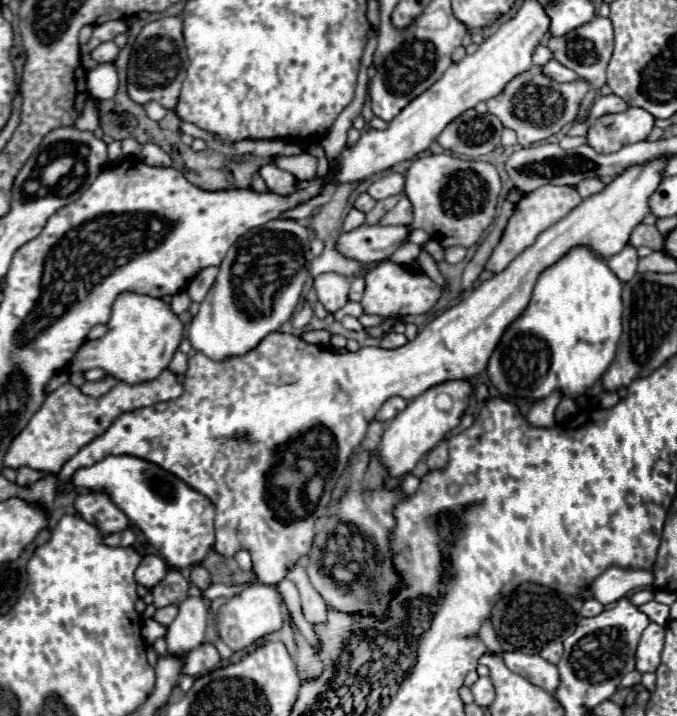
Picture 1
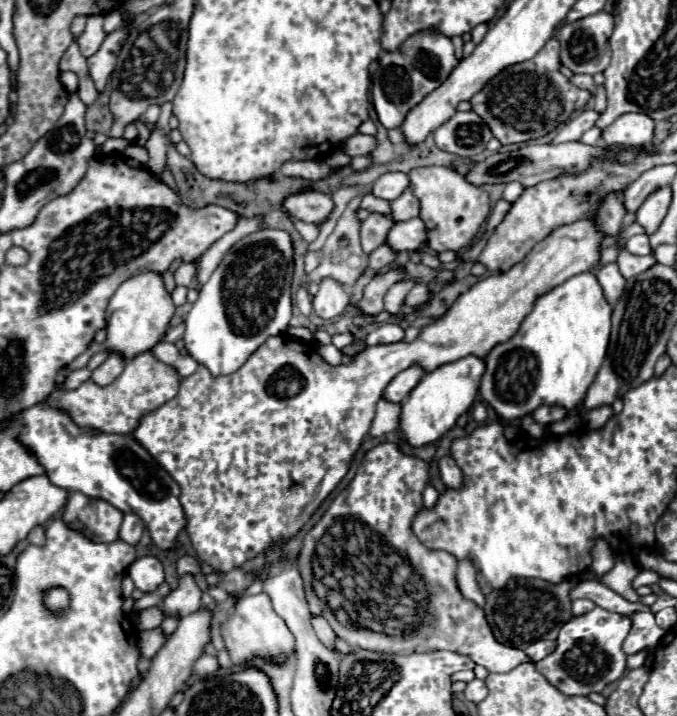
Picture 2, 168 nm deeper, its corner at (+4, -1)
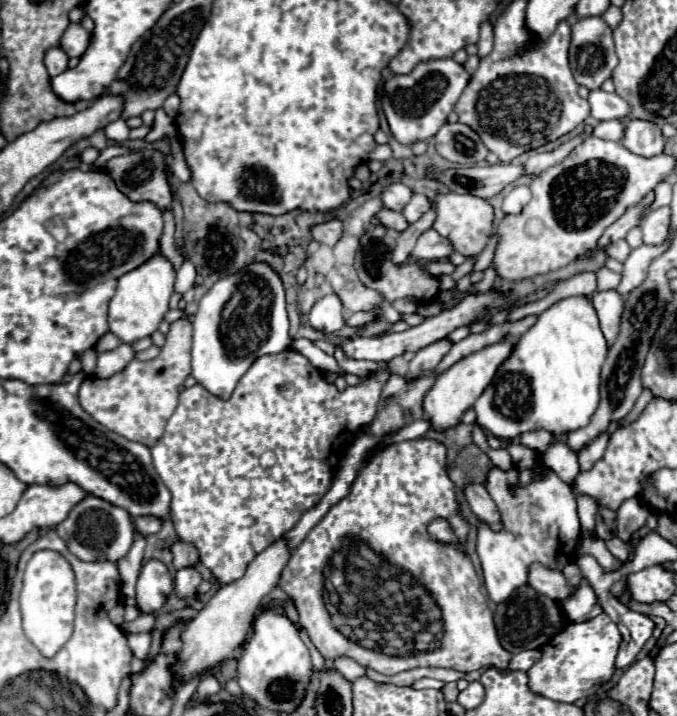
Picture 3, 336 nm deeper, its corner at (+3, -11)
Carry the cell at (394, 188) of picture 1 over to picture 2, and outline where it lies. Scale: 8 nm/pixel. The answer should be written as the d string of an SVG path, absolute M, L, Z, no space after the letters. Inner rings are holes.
M384 173L380 179L374 181L372 195L386 201L394 201L406 187L408 187L406 173Z

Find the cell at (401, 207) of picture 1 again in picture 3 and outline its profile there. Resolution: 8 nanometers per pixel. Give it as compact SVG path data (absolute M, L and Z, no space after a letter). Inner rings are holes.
M415 193L413 197L411 197L411 201L407 203L407 207L403 209L403 215L405 215L405 219L409 221L409 223L415 223L425 211L429 211L431 209L431 201L425 197L425 195L419 195L419 193Z

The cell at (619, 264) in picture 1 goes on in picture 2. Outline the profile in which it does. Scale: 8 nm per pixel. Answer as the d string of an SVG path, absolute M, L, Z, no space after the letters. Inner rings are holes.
M608 263L604 267L600 267L600 271L596 271L596 277L604 289L604 295L608 299L608 303L616 303L624 291L624 285L626 285L626 279L622 277L620 269L616 263Z

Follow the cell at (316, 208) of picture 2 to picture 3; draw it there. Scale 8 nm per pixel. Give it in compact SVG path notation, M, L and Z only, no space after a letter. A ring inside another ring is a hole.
M331 219L331 221L315 225L311 229L313 239L319 241L319 243L323 243L323 245L329 245L329 247L333 247L341 239L341 231L343 231L343 225L341 225L339 219Z

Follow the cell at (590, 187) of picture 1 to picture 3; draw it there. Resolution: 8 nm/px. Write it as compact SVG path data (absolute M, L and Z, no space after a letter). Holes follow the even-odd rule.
M621 239L621 241L617 241L617 243L613 243L613 245L609 245L607 249L605 249L605 253L609 255L609 257L613 257L613 259L617 259L617 261L625 261L627 259L627 255L631 253L631 247L627 245L627 241L625 239Z

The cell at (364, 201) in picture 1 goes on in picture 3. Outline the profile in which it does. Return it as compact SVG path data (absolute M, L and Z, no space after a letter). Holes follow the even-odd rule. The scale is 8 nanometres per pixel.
M383 209L377 213L381 225L385 227L391 227L395 231L405 231L405 227L409 227L407 219L403 217L403 213L397 213L397 211L391 211L391 209Z

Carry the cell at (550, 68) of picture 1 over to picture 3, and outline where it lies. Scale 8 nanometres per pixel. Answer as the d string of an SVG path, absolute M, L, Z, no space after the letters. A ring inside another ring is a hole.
M603 89L591 91L589 103L591 103L591 115L599 121L623 119L631 111L631 107L629 107L629 103L625 103L625 99L621 99L617 93L607 93Z

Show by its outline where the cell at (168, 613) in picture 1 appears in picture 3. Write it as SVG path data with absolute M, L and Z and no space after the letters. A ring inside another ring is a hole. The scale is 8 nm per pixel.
M141 613L135 621L121 623L121 631L123 633L145 633L145 631L153 631L153 625L155 625L155 615Z

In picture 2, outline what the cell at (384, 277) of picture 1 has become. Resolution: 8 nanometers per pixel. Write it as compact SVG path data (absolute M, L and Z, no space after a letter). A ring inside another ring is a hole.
M416 283L416 285L410 289L410 293L406 295L406 301L404 301L404 303L406 303L408 307L416 307L416 309L418 309L418 307L422 307L422 305L428 301L428 293L430 293L430 291L428 291L426 285Z

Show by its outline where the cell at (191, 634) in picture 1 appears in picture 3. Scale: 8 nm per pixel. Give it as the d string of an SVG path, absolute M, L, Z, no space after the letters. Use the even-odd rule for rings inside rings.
M183 567L175 575L175 593L179 597L191 597L195 595L201 581L201 573L195 567Z

